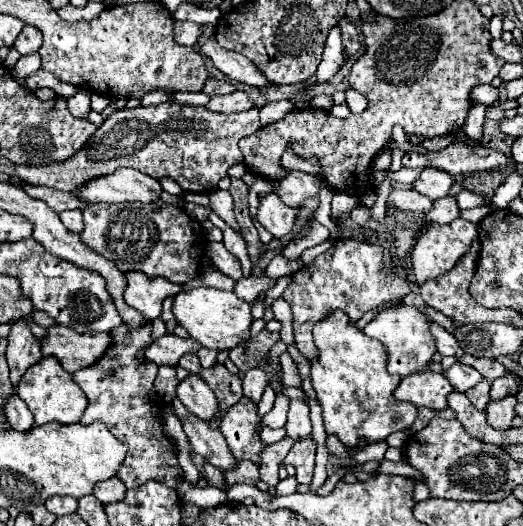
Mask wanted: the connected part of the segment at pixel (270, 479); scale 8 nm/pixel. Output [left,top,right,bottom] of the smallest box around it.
[260,438,294,486]

